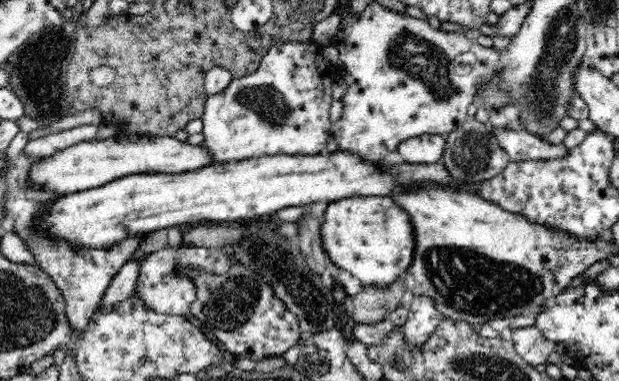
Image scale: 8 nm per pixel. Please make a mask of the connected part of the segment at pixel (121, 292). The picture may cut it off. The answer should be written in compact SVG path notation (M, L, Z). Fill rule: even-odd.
M133 258L121 266L121 270L109 284L108 291L105 292L98 308L109 309L111 305L129 297L135 291L137 276L139 276L139 259Z

